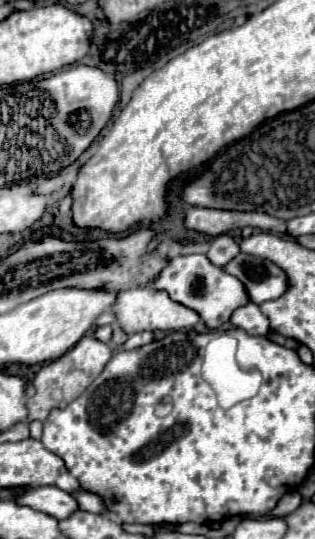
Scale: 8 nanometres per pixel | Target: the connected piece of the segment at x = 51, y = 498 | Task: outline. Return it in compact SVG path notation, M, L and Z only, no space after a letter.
M58 487L28 489L20 497L16 497L16 501L20 505L30 505L32 509L38 509L42 513L50 513L58 521L68 519L72 513L76 513L80 509L76 497Z

